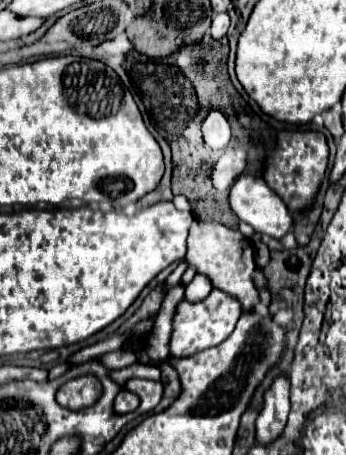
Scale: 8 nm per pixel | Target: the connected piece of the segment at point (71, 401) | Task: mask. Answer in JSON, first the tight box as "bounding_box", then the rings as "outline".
{"bounding_box":[57,374,103,410],"outline":[[[85,374],[65,382],[57,390],[57,402],[67,410],[83,410],[93,406],[93,402],[97,402],[101,394],[103,394],[103,386],[99,378],[93,374]]]}

